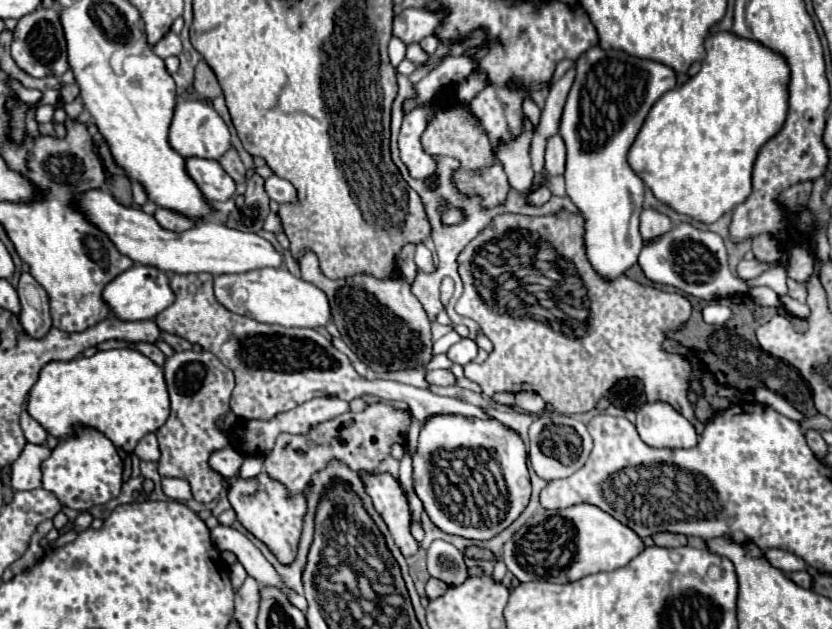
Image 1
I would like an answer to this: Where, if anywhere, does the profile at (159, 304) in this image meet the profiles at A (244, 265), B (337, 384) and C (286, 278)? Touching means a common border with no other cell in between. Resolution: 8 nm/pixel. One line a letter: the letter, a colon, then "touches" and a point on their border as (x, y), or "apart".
A: touches (154, 266)
B: touches (174, 297)
C: apart

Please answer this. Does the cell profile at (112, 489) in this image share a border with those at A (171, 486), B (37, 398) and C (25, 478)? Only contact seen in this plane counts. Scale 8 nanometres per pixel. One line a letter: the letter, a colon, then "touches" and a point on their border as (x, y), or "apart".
A: apart
B: touches (93, 429)
C: touches (41, 466)

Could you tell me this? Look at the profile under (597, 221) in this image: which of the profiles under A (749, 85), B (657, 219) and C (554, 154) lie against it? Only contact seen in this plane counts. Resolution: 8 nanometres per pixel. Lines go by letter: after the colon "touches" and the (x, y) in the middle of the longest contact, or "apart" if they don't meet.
A: touches (637, 134)
B: touches (638, 225)
C: touches (565, 151)

